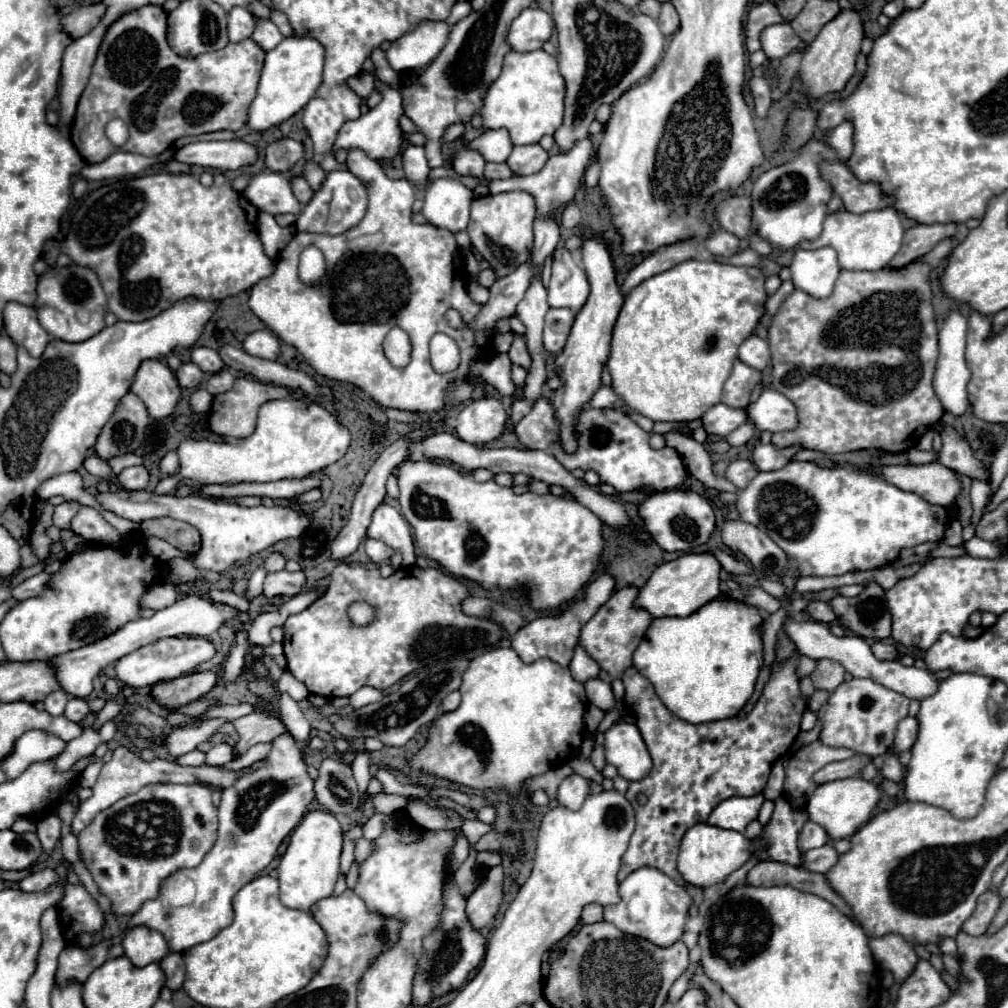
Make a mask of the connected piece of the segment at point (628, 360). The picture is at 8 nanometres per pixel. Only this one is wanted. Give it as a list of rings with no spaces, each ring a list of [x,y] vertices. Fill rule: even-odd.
[[[683,261],[637,285],[625,299],[617,317],[611,341],[611,357],[607,367],[613,377],[613,391],[637,413],[653,421],[693,421],[705,415],[709,407],[719,403],[725,379],[731,373],[737,349],[747,339],[761,317],[767,303],[765,277],[757,267],[735,267],[717,261]]]

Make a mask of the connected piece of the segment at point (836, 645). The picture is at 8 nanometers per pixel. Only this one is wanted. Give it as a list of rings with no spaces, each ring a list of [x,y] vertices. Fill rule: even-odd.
[[[787,619],[783,625],[785,633],[791,637],[791,641],[797,645],[797,651],[805,657],[811,657],[815,661],[819,659],[835,659],[841,663],[853,677],[869,677],[877,683],[885,685],[887,689],[893,689],[897,693],[903,693],[909,699],[925,699],[937,691],[937,679],[929,671],[917,669],[917,667],[905,667],[899,661],[881,661],[873,655],[869,643],[857,635],[845,635],[835,637],[825,623],[811,621],[811,619]]]

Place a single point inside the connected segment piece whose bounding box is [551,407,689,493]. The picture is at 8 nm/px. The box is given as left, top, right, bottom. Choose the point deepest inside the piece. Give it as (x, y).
(610, 443)

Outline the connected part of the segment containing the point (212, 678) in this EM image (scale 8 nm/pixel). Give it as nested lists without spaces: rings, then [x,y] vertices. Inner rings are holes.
[[[193,671],[171,681],[155,683],[151,695],[159,705],[167,709],[177,709],[209,693],[215,685],[217,685],[217,675],[213,671]]]

